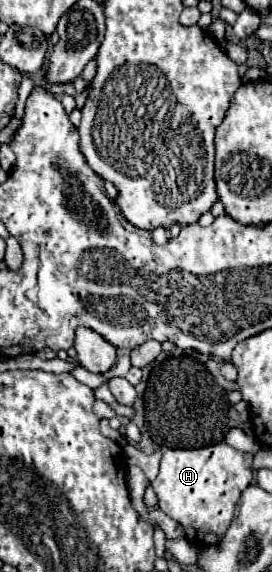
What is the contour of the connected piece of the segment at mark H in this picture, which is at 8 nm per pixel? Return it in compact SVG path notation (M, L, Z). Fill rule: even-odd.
M221 442L197 450L167 448L161 458L161 470L151 486L157 494L159 510L183 526L185 538L193 546L205 548L217 546L221 542L233 520L235 504L251 480L253 456L237 452L229 444Z

